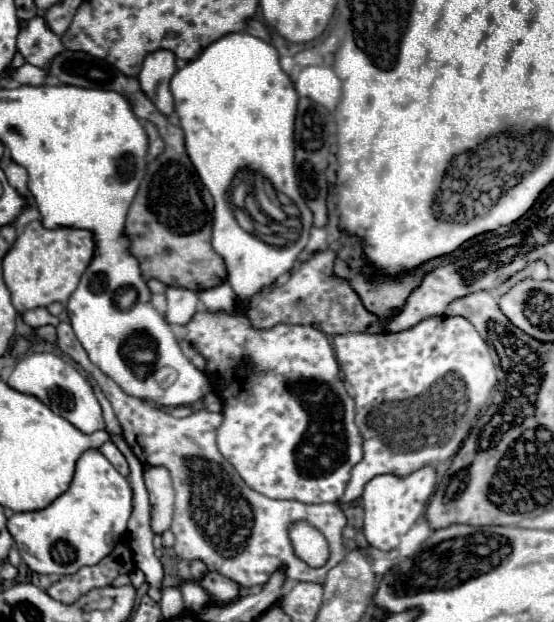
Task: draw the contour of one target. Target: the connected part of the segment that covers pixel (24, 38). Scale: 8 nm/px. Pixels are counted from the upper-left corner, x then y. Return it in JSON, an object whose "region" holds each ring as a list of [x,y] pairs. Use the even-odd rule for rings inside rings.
{"region":[[[35,16],[29,20],[27,30],[19,32],[17,48],[25,62],[43,68],[55,58],[55,54],[59,54],[59,50],[63,50],[63,42],[41,16]]]}

